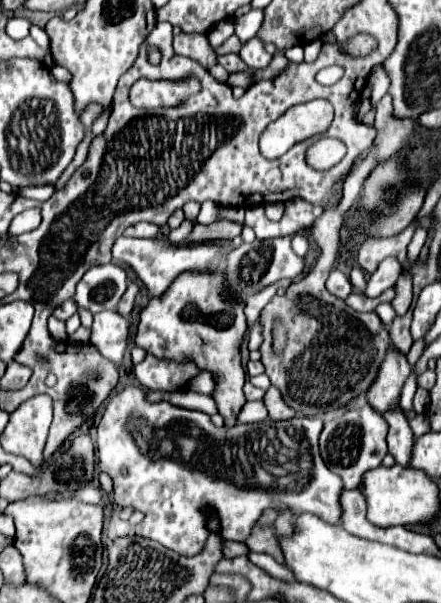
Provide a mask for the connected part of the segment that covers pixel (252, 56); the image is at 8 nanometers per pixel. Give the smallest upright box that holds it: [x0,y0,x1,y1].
[240,36,272,68]

